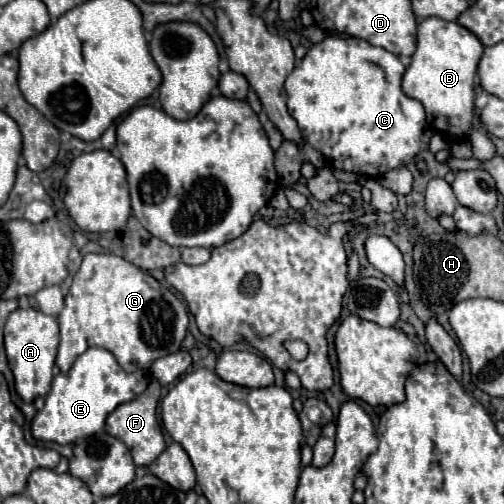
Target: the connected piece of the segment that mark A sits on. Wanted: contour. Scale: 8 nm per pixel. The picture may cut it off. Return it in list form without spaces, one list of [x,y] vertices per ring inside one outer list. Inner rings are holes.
[[[17,308],[15,312],[9,314],[5,324],[5,352],[15,376],[17,394],[25,402],[35,400],[37,396],[47,396],[47,392],[51,390],[57,344],[59,344],[59,324],[53,316],[43,314],[41,310],[35,308],[27,310]]]

